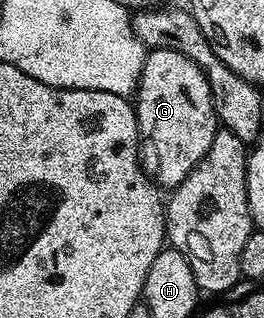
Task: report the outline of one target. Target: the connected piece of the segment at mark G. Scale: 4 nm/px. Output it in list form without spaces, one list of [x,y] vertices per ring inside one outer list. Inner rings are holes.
[[[155,48],[143,62],[135,93],[135,111],[141,131],[140,155],[151,169],[153,179],[172,190],[185,181],[189,171],[207,154],[211,138],[219,131],[211,86],[191,58],[179,54],[179,50]]]

